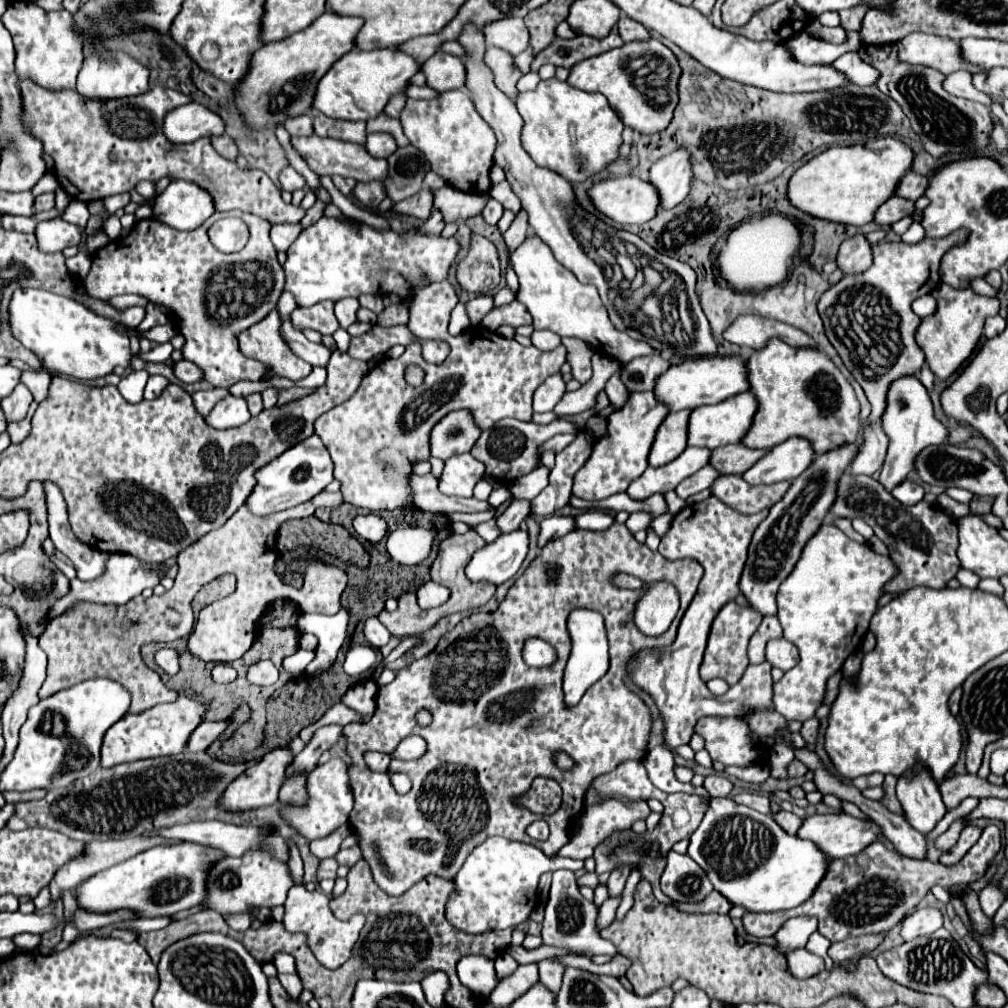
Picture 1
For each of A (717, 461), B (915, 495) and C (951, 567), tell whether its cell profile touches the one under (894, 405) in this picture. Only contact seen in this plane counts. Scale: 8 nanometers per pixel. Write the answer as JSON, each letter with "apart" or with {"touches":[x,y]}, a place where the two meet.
{"A":"apart","B":{"touches":[899,483]},"C":{"touches":[883,486]}}

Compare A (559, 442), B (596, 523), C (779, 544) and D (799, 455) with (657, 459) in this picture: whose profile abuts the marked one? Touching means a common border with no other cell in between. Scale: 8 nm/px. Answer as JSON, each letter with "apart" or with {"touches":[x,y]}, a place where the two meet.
{"A":"apart","B":"apart","C":"apart","D":"apart"}

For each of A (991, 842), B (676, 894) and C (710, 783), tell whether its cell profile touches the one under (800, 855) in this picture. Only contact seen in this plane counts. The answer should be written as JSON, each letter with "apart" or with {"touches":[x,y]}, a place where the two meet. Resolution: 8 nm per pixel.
{"A":{"touches":[796,905]},"B":{"touches":[701,869]},"C":{"touches":[720,796]}}

